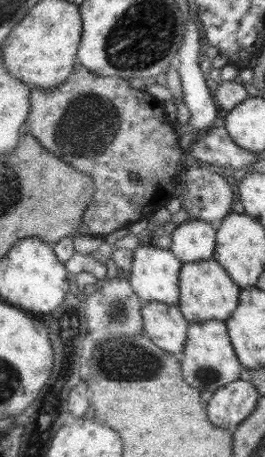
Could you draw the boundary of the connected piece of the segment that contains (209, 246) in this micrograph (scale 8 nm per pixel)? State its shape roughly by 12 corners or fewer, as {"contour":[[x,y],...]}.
{"contour":[[213,225],[176,226],[170,251],[184,263],[213,259]]}

